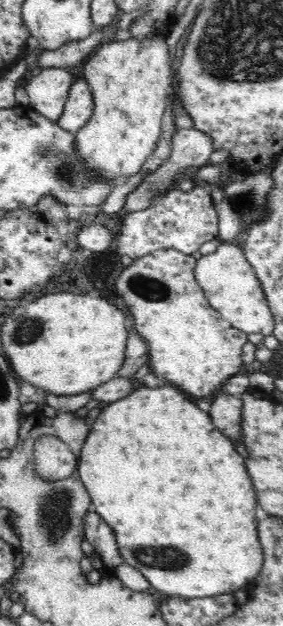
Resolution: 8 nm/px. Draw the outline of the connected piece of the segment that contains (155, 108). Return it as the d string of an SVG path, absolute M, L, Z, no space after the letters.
M164 34L148 35L144 39L117 42L108 38L103 41L88 58L84 60L84 80L88 82L94 96L94 113L88 123L75 133L75 148L87 169L112 183L121 182L137 175L142 165L150 158L162 133L164 111L170 110L175 94L174 67L164 40Z

